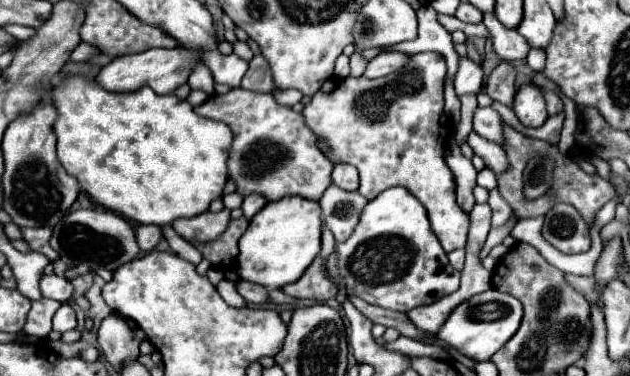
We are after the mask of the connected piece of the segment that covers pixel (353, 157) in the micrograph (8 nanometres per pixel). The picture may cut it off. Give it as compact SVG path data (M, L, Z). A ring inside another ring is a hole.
M419 52L411 54L405 68L399 72L393 72L389 76L369 80L369 78L331 78L326 81L321 90L313 96L313 100L303 108L303 116L307 126L319 136L325 138L331 154L329 160L333 164L347 162L353 164L359 170L359 192L373 200L383 190L393 186L405 186L411 194L415 194L421 204L427 208L431 228L435 236L439 238L445 252L453 252L457 248L465 246L467 230L469 230L469 216L461 206L455 202L455 176L445 164L445 146L453 132L453 122L443 112L443 82L445 82L445 60L437 52ZM367 100L383 100L381 104L375 104L367 108Z

